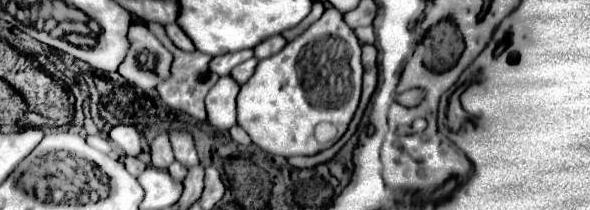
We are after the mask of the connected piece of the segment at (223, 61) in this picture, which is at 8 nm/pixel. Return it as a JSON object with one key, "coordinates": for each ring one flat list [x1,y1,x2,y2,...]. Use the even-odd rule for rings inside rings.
{"coordinates":[[245,49,245,51,237,51,237,53,229,53,229,55,219,55,213,57,209,67,211,71,215,71,217,75,231,75,231,69,237,67,239,63,243,63,245,59,253,57,253,49]]}

